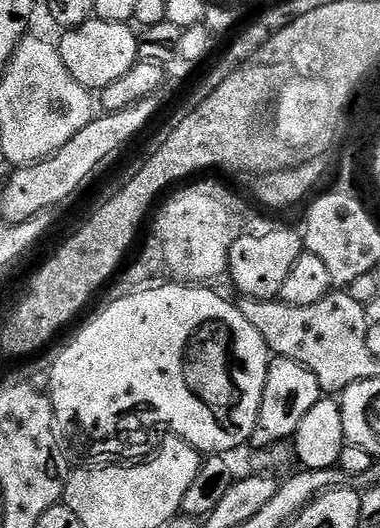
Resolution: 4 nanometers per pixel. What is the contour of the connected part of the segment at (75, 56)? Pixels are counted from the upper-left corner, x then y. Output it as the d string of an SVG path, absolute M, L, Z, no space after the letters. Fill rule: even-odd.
M90 19L76 29L64 30L59 48L63 63L67 63L67 71L71 71L71 75L75 75L75 79L90 91L100 91L107 87L107 83L115 83L115 79L127 75L127 71L131 71L131 67L139 60L139 37L135 29L133 33L132 28L134 26L129 23L107 23Z

